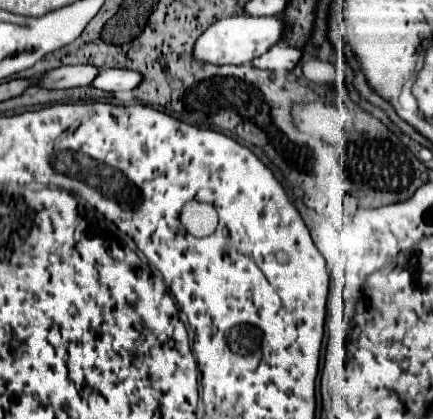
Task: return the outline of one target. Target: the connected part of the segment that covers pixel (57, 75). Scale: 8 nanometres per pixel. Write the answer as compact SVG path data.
M60 66L56 70L42 74L38 78L38 86L44 86L44 88L88 86L94 82L98 74L100 74L100 68L96 66Z

